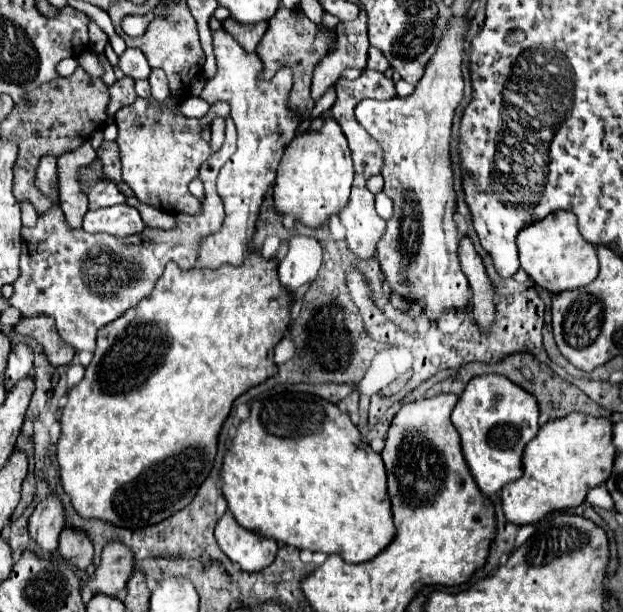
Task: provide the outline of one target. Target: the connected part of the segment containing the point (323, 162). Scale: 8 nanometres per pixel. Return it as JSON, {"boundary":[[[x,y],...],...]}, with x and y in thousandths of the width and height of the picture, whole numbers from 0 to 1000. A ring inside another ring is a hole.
{"boundary":[[[523,196],[517,212],[510,216],[488,216],[485,222],[472,225],[462,235],[462,245],[449,265],[443,304],[440,304],[440,337],[443,346],[456,356],[472,356],[485,363],[494,373],[517,373],[536,350],[546,350],[559,337],[562,324],[562,304],[565,304],[565,288],[568,288],[568,265],[565,265],[565,248],[559,242],[559,232],[552,225],[552,216],[543,209],[543,199]]]}

